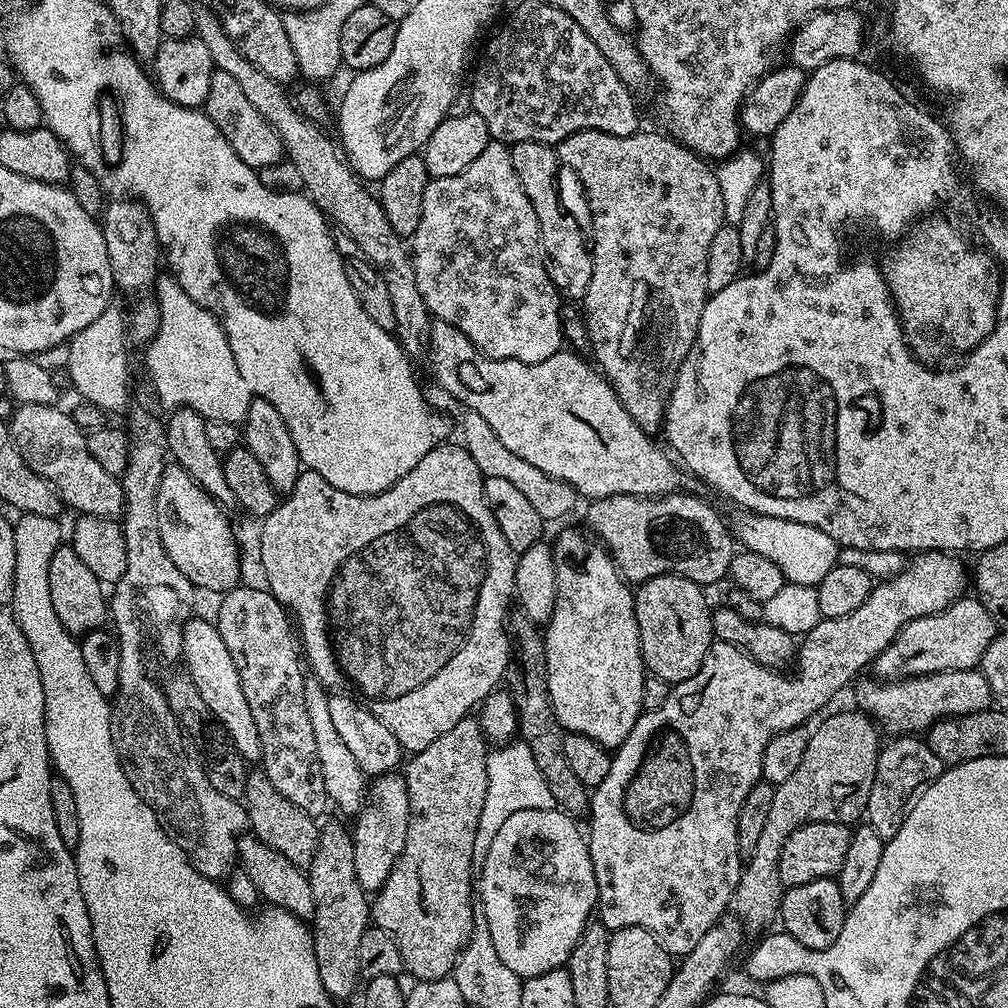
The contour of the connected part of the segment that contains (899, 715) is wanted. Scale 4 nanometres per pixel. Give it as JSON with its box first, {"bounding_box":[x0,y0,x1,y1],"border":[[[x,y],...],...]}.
{"bounding_box":[855,668,994,734],"border":[[[976,668],[931,672],[925,676],[906,676],[902,680],[887,682],[871,679],[861,679],[855,685],[855,707],[872,717],[885,733],[892,732],[888,734],[920,734],[947,716],[986,712],[994,704],[990,682],[986,682],[984,673]]]}

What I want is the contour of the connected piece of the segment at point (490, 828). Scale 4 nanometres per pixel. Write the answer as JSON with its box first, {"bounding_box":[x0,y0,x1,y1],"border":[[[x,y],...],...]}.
{"bounding_box":[473,740,556,866],"border":[[[519,740],[493,747],[487,756],[487,790],[483,802],[481,817],[478,820],[478,830],[474,836],[473,865],[479,866],[486,862],[486,853],[494,842],[495,835],[503,823],[511,815],[520,810],[546,810],[556,808],[554,796],[542,776],[541,770],[535,765],[530,748]]]}

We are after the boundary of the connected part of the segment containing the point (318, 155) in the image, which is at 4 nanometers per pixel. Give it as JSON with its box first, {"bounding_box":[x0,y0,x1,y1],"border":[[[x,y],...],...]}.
{"bounding_box":[195,10,430,357],"border":[[[203,10],[196,13],[195,35],[206,44],[215,67],[219,71],[230,74],[238,86],[242,86],[242,94],[254,105],[254,110],[274,126],[284,144],[287,159],[298,166],[298,174],[302,174],[303,191],[316,201],[320,211],[343,235],[354,238],[358,242],[358,250],[378,270],[382,282],[386,282],[386,290],[390,294],[390,302],[394,306],[394,333],[400,341],[400,347],[409,357],[423,357],[428,346],[428,325],[430,313],[422,294],[418,294],[418,278],[414,278],[412,254],[405,237],[394,234],[390,222],[386,222],[386,214],[382,210],[379,199],[367,192],[365,181],[361,180],[349,164],[346,163],[337,141],[332,140],[323,132],[317,121],[309,120],[296,107],[293,97],[287,96],[285,85],[279,80],[270,78],[262,70],[258,70],[238,50],[238,46],[226,34],[219,16],[215,11]]]}

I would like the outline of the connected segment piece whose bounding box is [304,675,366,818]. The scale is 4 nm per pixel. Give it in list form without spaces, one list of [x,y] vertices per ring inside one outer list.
[[[309,675],[305,679],[306,714],[310,717],[310,726],[314,733],[314,747],[318,750],[318,766],[322,766],[322,782],[326,782],[326,794],[334,808],[345,812],[349,818],[352,818],[366,803],[366,777],[364,771],[358,766],[354,754],[345,745],[344,739],[334,726],[330,715],[329,695],[329,689],[324,687],[324,683],[318,677]]]

